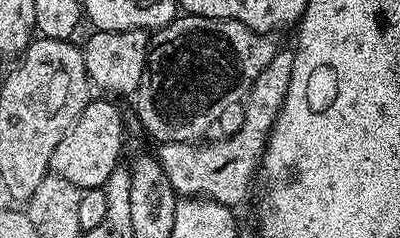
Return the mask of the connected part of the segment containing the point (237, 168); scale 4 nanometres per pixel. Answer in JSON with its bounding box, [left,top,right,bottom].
[160,48,294,207]

